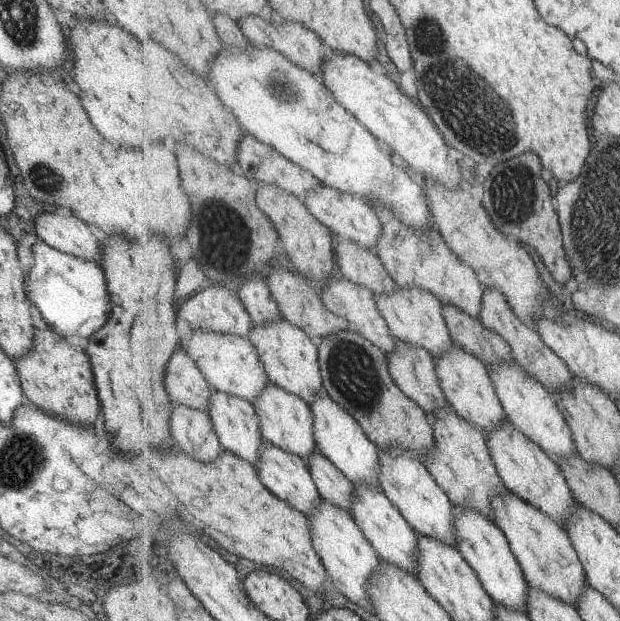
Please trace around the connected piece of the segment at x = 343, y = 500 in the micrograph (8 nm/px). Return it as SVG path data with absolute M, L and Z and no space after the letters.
M319 449L307 459L321 497L347 512L353 506L353 481Z

